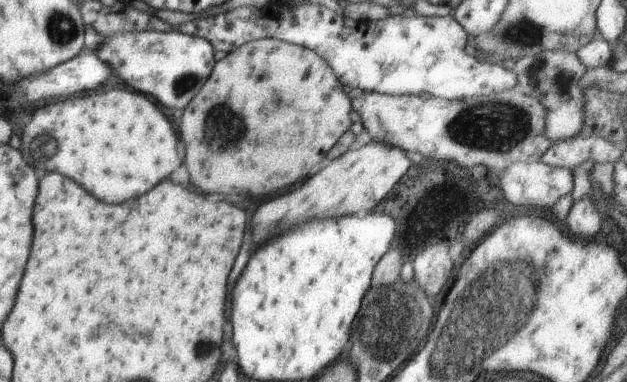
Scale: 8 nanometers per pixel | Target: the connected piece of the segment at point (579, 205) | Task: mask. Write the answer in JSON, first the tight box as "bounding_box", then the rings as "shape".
{"bounding_box":[566,196,603,238],"shape":[[[583,196],[573,201],[570,212],[566,217],[566,224],[572,234],[590,238],[598,232],[603,218],[597,204],[591,196]]]}

